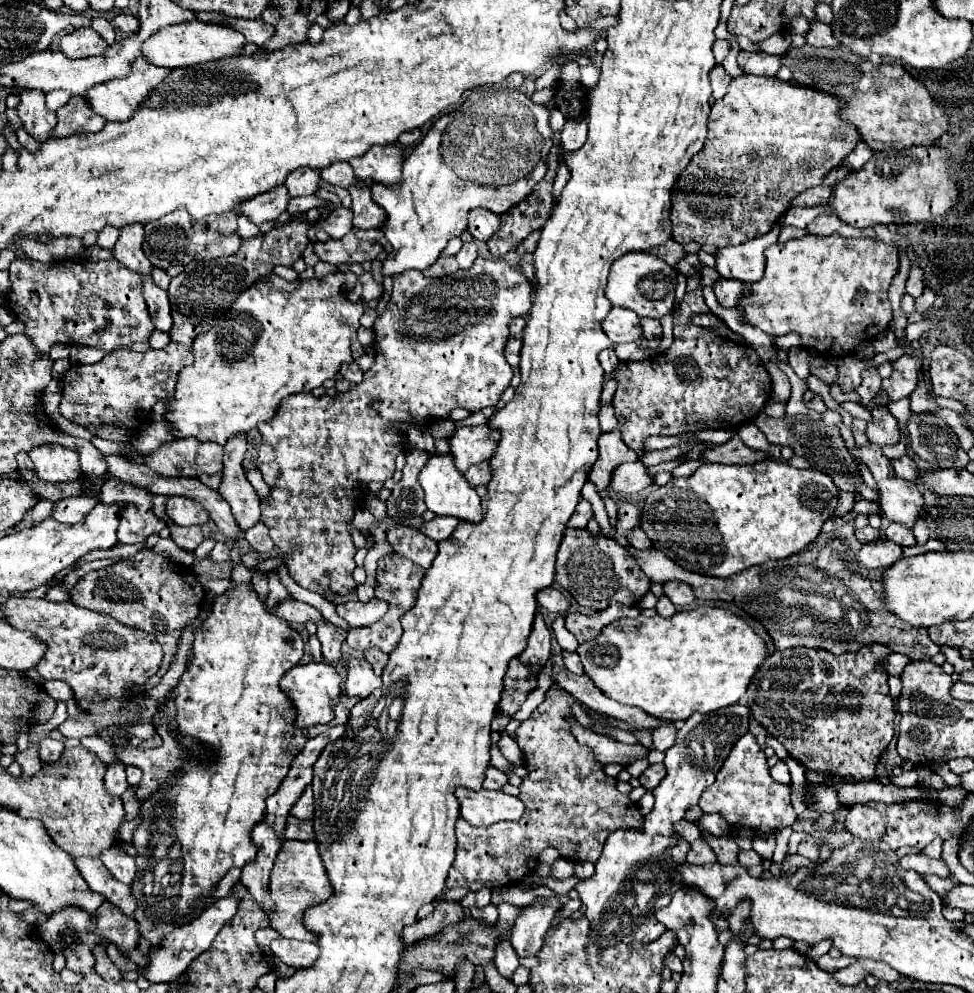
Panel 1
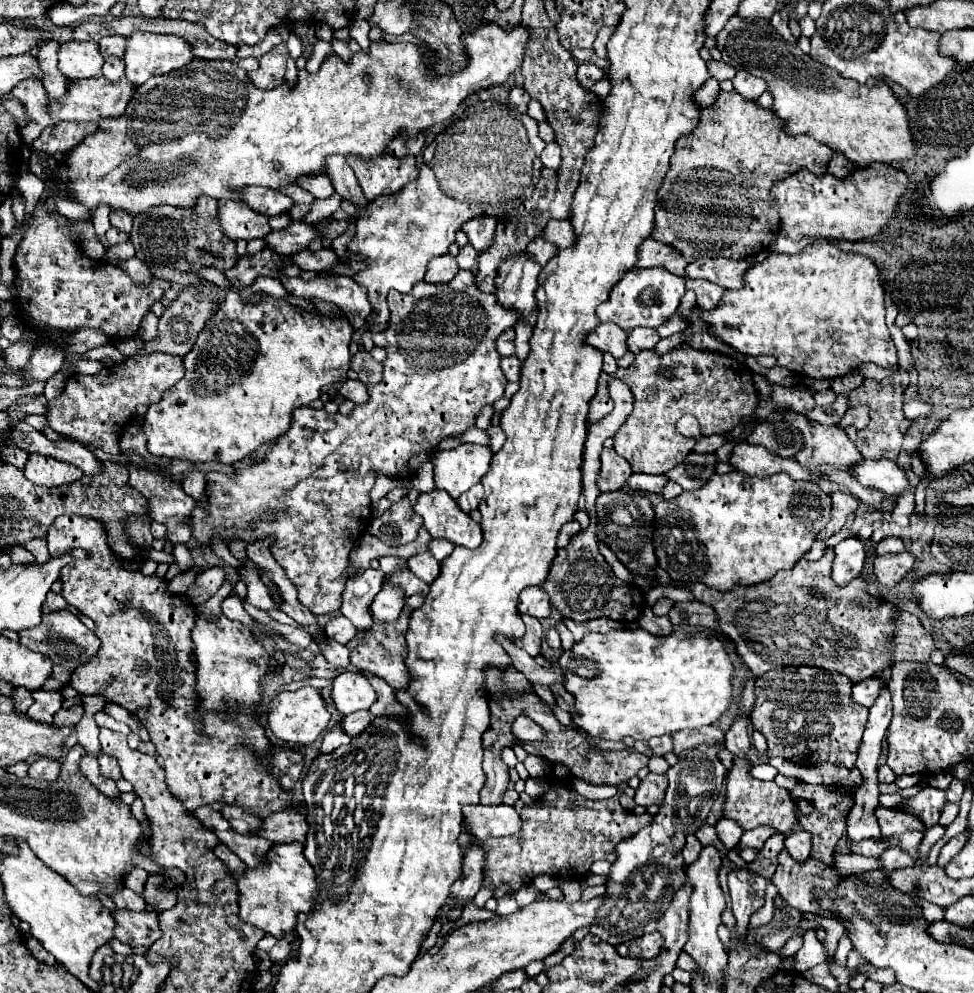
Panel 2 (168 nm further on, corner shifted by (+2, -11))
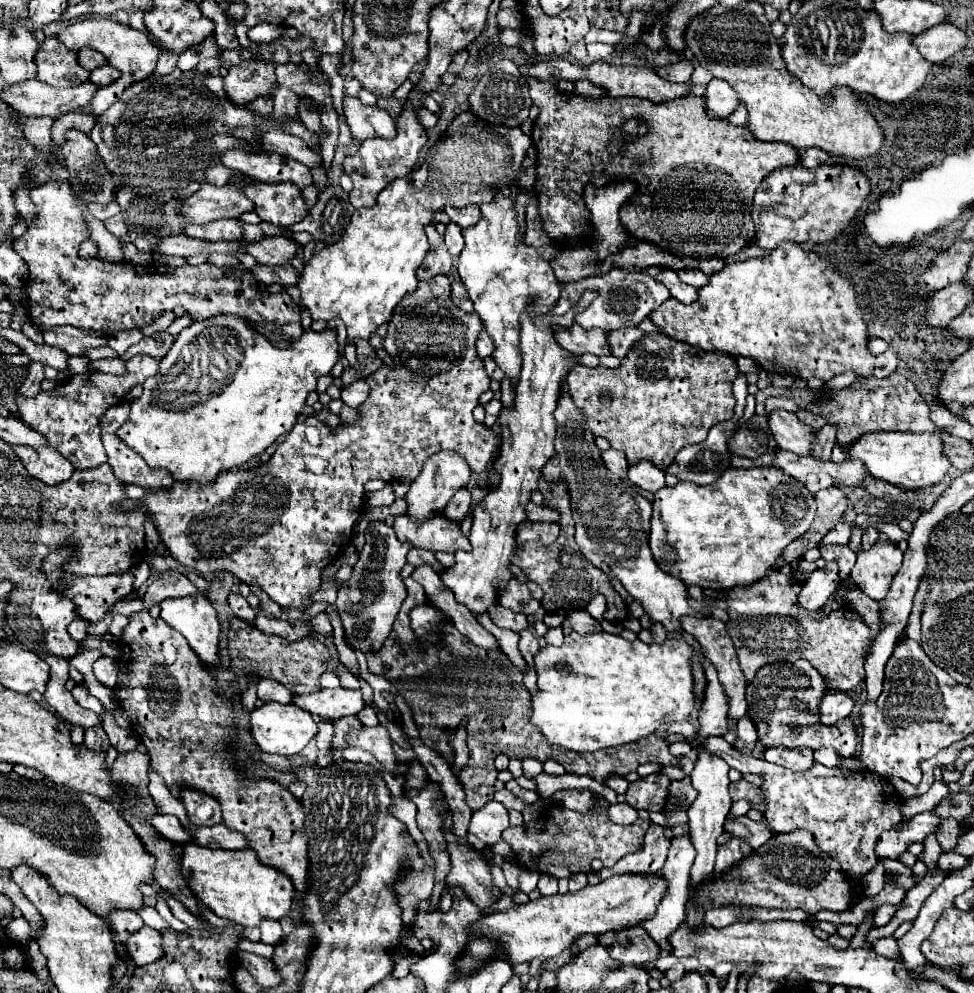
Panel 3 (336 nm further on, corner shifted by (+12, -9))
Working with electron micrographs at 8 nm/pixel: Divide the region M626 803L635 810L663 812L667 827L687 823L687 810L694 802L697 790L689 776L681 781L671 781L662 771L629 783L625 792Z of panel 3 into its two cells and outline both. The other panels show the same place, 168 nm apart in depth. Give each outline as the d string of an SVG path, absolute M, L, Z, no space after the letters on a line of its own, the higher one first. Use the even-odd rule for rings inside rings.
M662 771L639 778L629 783L625 792L626 803L637 811L663 812L667 807L670 784L670 777Z
M689 776L681 781L671 781L667 807L663 810L667 827L672 828L675 824L687 823L687 810L696 799L696 795L697 790L693 788Z

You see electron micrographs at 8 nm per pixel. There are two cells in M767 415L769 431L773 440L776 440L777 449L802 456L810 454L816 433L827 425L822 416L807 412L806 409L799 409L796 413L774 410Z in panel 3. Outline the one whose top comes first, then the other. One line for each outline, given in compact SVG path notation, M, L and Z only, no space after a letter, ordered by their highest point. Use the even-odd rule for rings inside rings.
M782 409L770 411L767 415L769 431L773 440L776 440L778 450L802 456L810 454L816 433L811 432L810 427L797 418L797 414Z
M799 409L795 414L797 414L797 418L799 418L800 421L803 421L806 426L810 427L811 432L820 432L820 429L827 425L826 420L822 418L822 416L807 412L806 409Z

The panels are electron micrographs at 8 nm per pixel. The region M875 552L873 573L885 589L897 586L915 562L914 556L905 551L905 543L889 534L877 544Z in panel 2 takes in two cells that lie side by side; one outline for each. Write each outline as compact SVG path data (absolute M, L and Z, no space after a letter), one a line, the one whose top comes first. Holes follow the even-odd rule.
M886 535L875 547L877 555L901 554L905 551L905 543L900 538L892 535Z
M908 551L901 554L876 555L873 573L885 589L893 588L912 569L914 562L914 556Z

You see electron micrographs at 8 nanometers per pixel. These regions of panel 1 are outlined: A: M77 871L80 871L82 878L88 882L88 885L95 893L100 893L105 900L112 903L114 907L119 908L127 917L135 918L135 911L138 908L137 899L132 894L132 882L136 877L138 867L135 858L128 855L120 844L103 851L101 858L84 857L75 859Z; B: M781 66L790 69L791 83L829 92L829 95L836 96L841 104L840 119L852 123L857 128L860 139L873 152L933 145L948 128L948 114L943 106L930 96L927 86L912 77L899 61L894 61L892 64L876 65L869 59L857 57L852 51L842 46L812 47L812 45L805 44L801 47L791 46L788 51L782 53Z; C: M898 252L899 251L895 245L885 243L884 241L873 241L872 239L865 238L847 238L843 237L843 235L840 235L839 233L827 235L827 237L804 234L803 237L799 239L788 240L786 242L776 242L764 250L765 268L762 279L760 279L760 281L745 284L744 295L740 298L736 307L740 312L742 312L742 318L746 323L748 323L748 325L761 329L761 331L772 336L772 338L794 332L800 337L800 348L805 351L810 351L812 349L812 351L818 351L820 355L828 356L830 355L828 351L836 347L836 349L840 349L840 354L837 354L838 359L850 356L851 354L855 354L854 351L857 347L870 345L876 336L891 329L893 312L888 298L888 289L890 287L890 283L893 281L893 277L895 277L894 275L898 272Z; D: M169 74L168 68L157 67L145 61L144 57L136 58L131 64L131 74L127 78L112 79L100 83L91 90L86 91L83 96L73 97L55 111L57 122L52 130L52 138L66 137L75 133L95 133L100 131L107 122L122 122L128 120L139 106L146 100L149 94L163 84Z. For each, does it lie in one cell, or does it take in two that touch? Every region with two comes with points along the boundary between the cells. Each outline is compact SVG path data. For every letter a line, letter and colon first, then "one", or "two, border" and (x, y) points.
A: two, border (101, 858), (100, 860), (105, 868), (117, 880), (126, 882), (130, 886)
B: one
C: one
D: two, border (83, 96), (82, 98), (85, 102), (107, 121)

